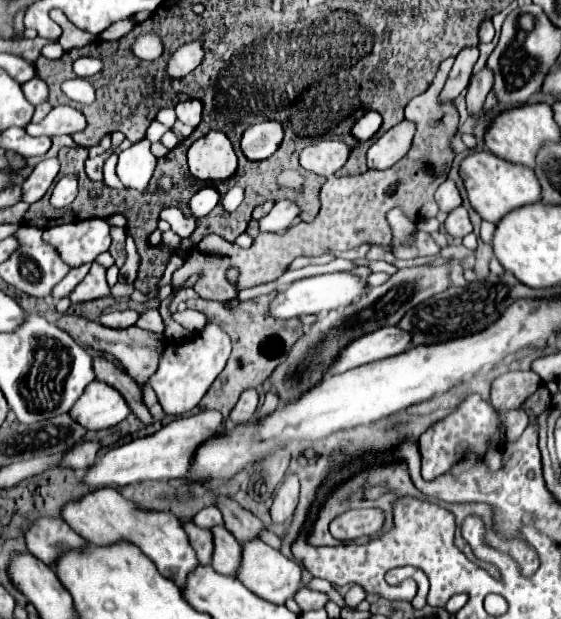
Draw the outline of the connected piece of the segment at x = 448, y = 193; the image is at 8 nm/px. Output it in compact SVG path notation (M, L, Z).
M446 180L438 192L436 192L436 202L438 202L438 208L446 214L450 214L454 208L458 208L462 204L462 198L460 198L460 192L456 188L456 184L452 180Z

